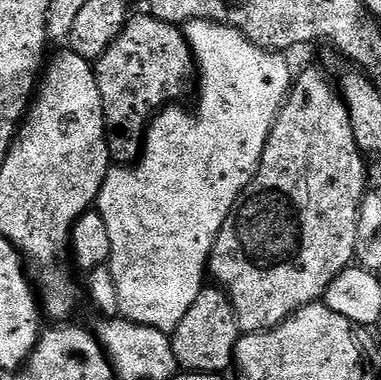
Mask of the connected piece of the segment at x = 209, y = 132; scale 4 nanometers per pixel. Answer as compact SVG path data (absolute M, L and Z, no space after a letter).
M191 20L183 25L183 29L184 37L188 39L188 45L192 47L192 56L196 60L198 88L200 84L200 97L196 100L196 109L193 112L187 112L186 109L180 108L181 106L161 108L148 125L148 135L144 138L144 150L139 160L131 166L109 167L106 178L102 182L102 190L94 205L95 211L100 213L102 222L106 222L106 234L110 234L107 267L113 274L115 289L118 292L119 315L135 324L157 328L169 334L178 326L178 322L182 322L186 310L194 306L194 298L198 298L198 294L206 287L208 256L212 253L214 242L226 218L236 207L242 190L246 190L246 186L250 186L250 182L255 178L258 166L262 162L262 154L268 145L270 130L276 125L278 114L285 100L288 99L288 93L291 92L294 83L294 71L292 72L291 66L284 61L285 57L279 52L269 52L266 48L259 48L257 44L252 44L250 38L240 33L239 28L232 28L229 24L219 24L213 20Z

